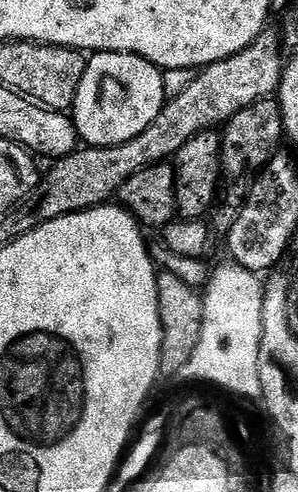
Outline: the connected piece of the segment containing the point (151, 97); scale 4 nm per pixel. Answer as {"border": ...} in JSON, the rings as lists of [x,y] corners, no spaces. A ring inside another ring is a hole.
{"border":[[[95,52],[86,62],[84,79],[80,79],[72,106],[81,144],[91,149],[107,149],[128,143],[128,139],[136,139],[136,135],[143,133],[168,100],[162,74],[157,65],[135,53]]]}

